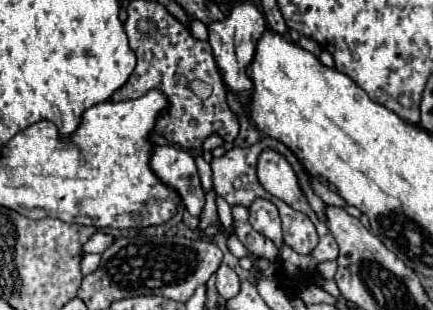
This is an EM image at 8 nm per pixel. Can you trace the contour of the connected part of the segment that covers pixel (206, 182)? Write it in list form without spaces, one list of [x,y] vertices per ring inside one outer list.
[[[195,156],[195,162],[197,162],[197,168],[199,168],[199,176],[201,176],[201,186],[205,190],[205,194],[211,190],[213,182],[211,182],[211,166],[205,162],[203,156]]]

